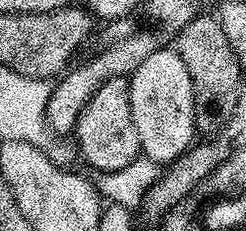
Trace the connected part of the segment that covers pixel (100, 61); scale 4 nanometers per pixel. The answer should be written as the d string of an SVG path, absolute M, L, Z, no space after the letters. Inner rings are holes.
M139 29L135 32L135 35L129 37L128 40L120 41L117 44L99 49L99 52L97 52L92 59L87 59L84 63L76 62L74 66L58 80L60 83L58 84L56 82L54 86L52 86L47 107L48 128L54 133L56 131L59 135L70 136L72 132L74 132L76 121L79 120L81 109L85 109L89 97L93 97L93 93L97 93L99 86L103 84L106 79L130 77L130 75L139 68L141 61L145 61L145 57L149 57L153 53L157 53L161 50L162 43L159 42L161 42L162 39L163 35L159 31L144 31L144 29Z

